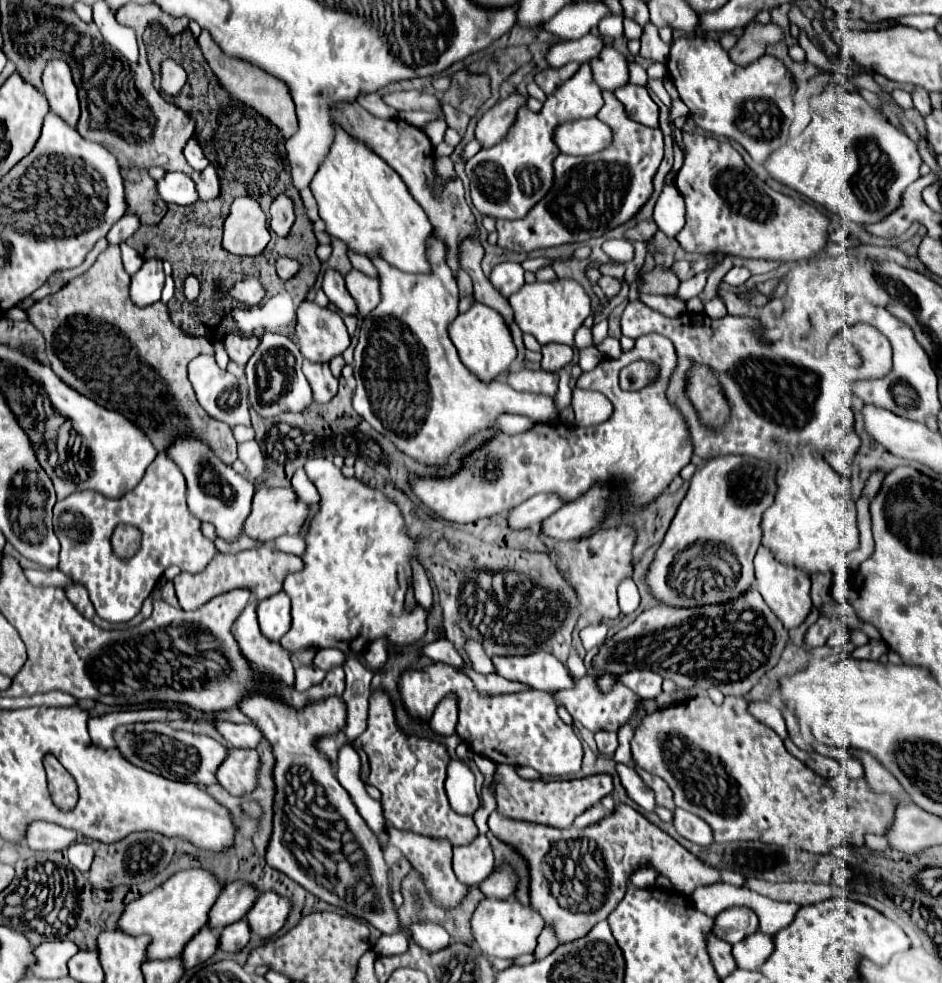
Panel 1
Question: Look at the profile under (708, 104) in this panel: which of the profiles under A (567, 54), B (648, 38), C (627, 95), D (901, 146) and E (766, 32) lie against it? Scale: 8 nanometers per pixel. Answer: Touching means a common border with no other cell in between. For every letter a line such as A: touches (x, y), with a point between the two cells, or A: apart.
A: apart
B: touches (668, 53)
C: apart
D: touches (774, 150)
E: touches (739, 63)

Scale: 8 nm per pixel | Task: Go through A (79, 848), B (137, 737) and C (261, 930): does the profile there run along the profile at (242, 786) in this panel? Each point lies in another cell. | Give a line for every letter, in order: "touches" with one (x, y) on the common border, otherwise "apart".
A: apart
B: touches (220, 765)
C: apart

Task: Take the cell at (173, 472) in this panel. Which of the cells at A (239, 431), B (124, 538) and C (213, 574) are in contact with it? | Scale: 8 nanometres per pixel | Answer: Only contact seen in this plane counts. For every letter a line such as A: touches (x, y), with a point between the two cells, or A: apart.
A: apart
B: touches (139, 540)
C: touches (206, 564)

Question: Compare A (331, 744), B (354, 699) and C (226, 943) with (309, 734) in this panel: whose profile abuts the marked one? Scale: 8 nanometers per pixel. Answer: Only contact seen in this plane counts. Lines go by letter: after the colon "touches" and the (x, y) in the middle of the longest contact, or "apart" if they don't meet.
A: touches (322, 752)
B: touches (346, 712)
C: apart

